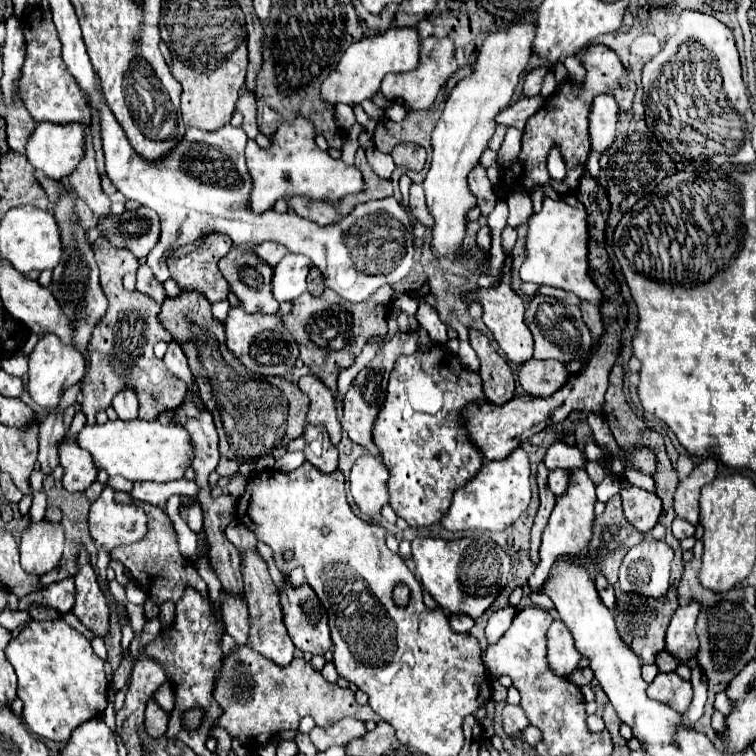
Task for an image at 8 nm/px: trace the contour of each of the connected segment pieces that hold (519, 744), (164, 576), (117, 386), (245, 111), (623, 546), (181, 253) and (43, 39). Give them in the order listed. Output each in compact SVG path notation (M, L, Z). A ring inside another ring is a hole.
M529 725L520 737L513 737L514 744L517 748L522 748L524 743L530 744L532 747L540 741L542 735L537 727Z
M116 491L114 493L114 499L118 503L132 503L132 505L138 505L146 511L146 515L150 515L150 531L146 533L146 537L134 545L122 545L122 547L116 547L112 551L112 557L122 561L122 565L130 571L130 575L138 581L138 585L150 595L156 599L156 603L164 603L166 599L172 599L172 601L178 601L184 593L184 587L186 585L192 585L196 587L203 596L208 596L208 587L205 581L198 575L196 571L196 565L194 561L188 561L186 557L180 555L180 549L178 549L178 539L176 539L176 531L174 531L174 525L172 521L168 519L168 515L164 513L164 509L160 505L152 505L152 503L146 503L146 501L138 501L134 499L132 495L128 493L122 493L122 491Z
M100 237L100 245L94 245L96 263L100 267L100 285L108 297L108 311L102 321L94 327L90 341L90 373L84 379L82 413L86 415L86 425L96 423L96 413L106 411L116 393L122 389L132 389L138 395L140 419L156 419L160 409L176 409L186 397L186 383L174 377L160 359L154 355L156 341L172 341L170 333L158 321L160 305L138 291L126 291L122 287L122 277L128 271L138 269L138 259L128 249L118 249L110 245L108 237Z
M242 91L236 109L244 115L242 129L248 133L250 139L254 139L258 135L258 127L256 127L256 99L254 99L254 95L248 95L246 91Z
M614 495L614 497L606 503L604 513L602 513L602 515L596 515L596 519L594 519L592 539L590 539L590 543L588 543L588 555L586 555L586 559L584 559L584 557L578 557L578 555L568 555L568 559L572 559L574 563L584 563L584 567L588 569L588 573L590 573L592 579L594 579L598 573L602 573L602 575L608 579L608 583L614 585L614 583L618 581L618 569L620 569L620 563L622 563L624 553L626 553L630 547L638 545L638 541L642 541L642 539L644 539L644 535L642 535L638 529L634 529L634 527L626 521L626 517L624 517L624 513L622 513L622 499L620 499L620 495Z
M212 233L208 237L204 237L196 249L192 249L188 253L188 249L176 249L170 259L168 259L168 267L170 267L170 273L172 273L172 279L184 289L184 291L198 291L202 295L206 295L206 299L210 303L218 303L222 299L226 299L230 287L226 283L226 279L222 277L220 269L218 269L218 261L230 253L232 249L232 241L230 237L226 235L218 235L218 233Z
M34 11L26 23L24 23L24 35L26 35L26 63L22 69L20 79L20 97L34 117L34 121L50 121L50 123L84 123L90 125L92 111L90 105L86 105L86 97L82 97L82 89L78 89L78 83L66 69L62 61L62 43L58 41L58 33L54 29L54 23L50 21L50 13L46 11Z

